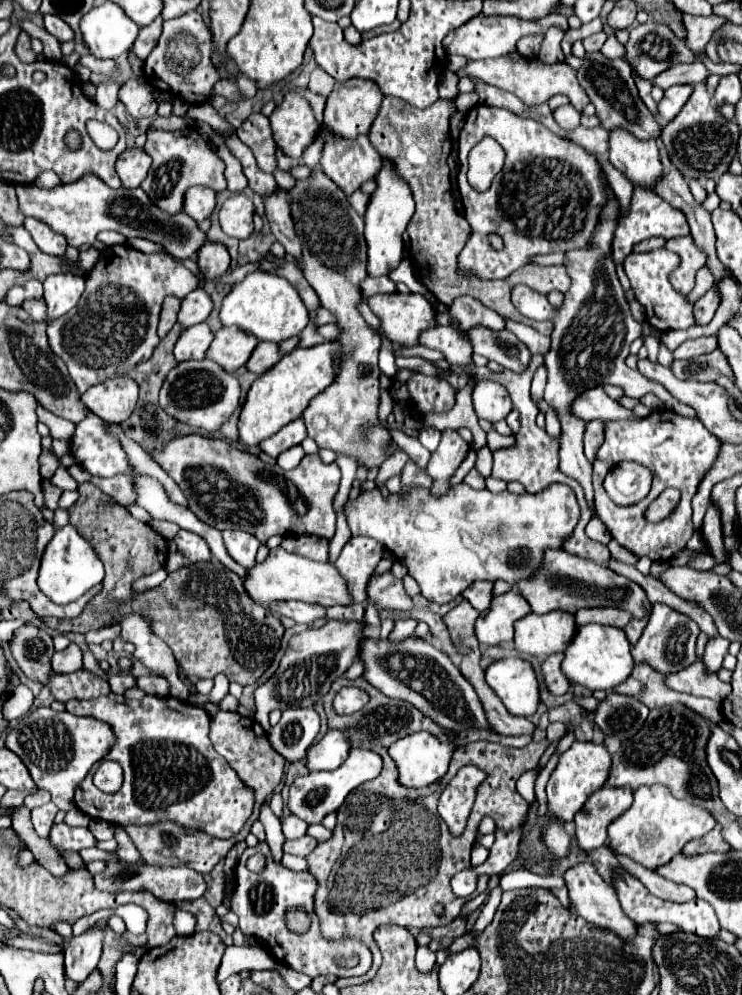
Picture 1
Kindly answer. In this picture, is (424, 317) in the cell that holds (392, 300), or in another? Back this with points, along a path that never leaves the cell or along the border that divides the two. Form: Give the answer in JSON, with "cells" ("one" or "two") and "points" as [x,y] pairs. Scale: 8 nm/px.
{"cells":"one","points":[[407,310]]}

